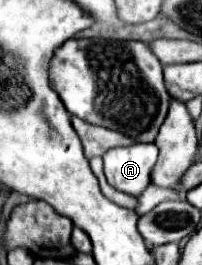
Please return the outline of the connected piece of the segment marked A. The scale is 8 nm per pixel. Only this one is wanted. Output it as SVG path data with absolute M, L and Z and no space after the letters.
M133 143L129 147L115 147L103 155L105 177L111 187L127 195L139 195L151 183L159 149L155 143Z

